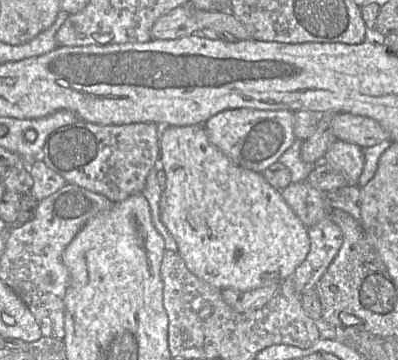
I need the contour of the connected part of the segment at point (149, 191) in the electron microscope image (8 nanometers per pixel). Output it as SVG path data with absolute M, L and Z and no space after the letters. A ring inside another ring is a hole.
M158 158L155 166L151 169L146 178L146 183L141 193L149 203L152 222L158 233L163 238L165 242L165 248L172 251L178 251L177 242L167 230L160 217L160 200L162 189L160 188L157 181L157 173L160 170L162 170L162 164Z

